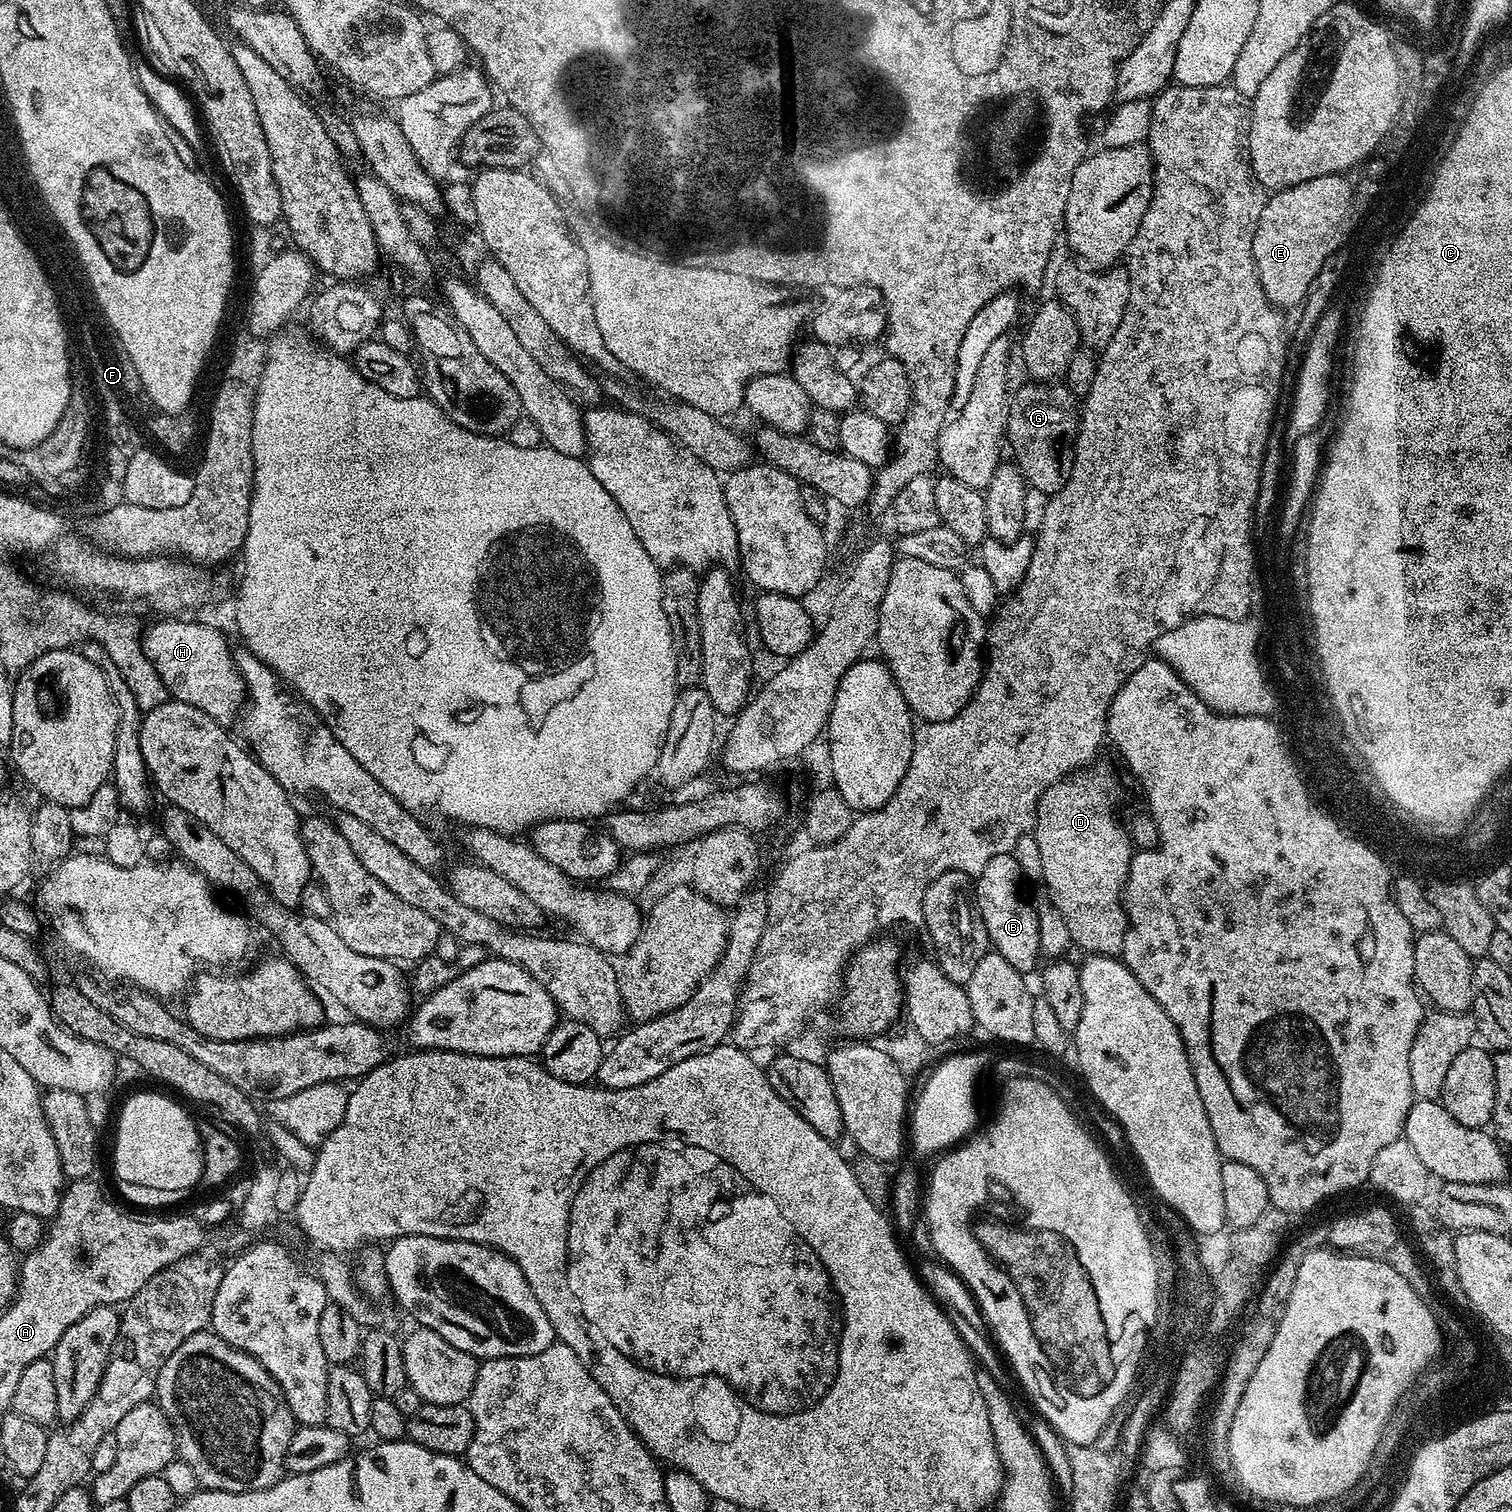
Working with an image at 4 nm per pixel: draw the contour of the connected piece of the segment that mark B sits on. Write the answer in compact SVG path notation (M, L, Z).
M1013 853L998 854L986 862L986 866L980 875L974 880L974 899L980 908L980 917L988 931L989 945L1014 970L1025 974L1036 963L1039 965L1042 955L1039 946L1039 922L1037 905L1028 901L1024 888L1020 885L1020 864Z

